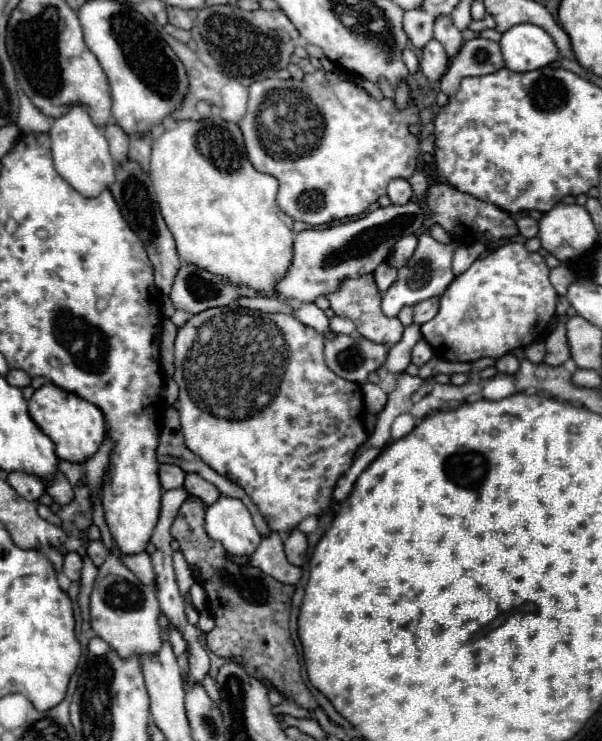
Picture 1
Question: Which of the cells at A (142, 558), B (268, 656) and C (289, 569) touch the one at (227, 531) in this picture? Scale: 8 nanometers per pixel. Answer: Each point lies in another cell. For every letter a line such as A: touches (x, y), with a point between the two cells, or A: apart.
A: apart
B: touches (211, 537)
C: touches (257, 546)

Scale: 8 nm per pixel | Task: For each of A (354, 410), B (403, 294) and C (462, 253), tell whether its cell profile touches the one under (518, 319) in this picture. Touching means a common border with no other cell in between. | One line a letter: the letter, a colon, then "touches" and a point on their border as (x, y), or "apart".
A: apart
B: touches (447, 287)
C: touches (467, 268)

